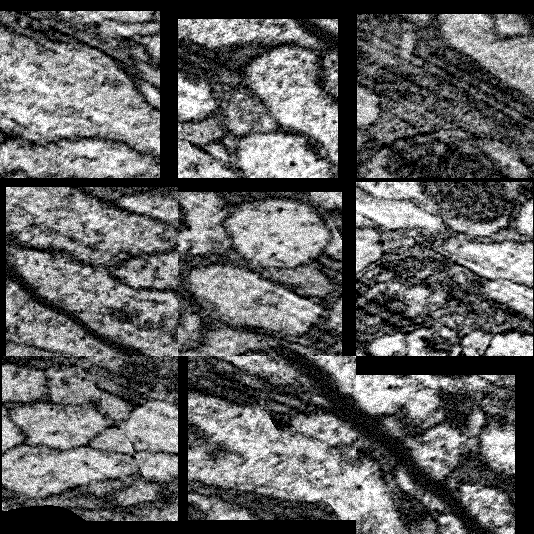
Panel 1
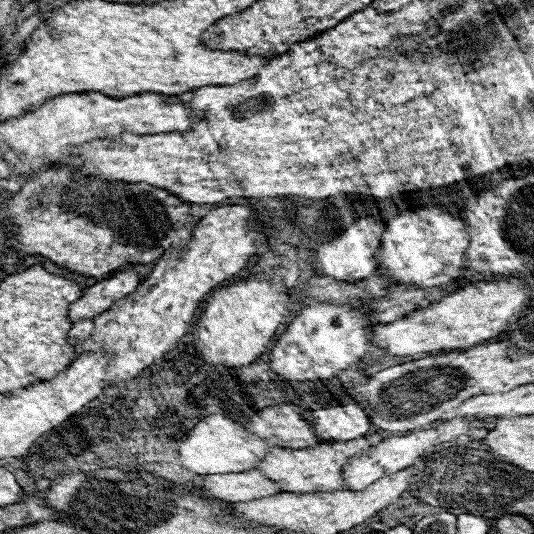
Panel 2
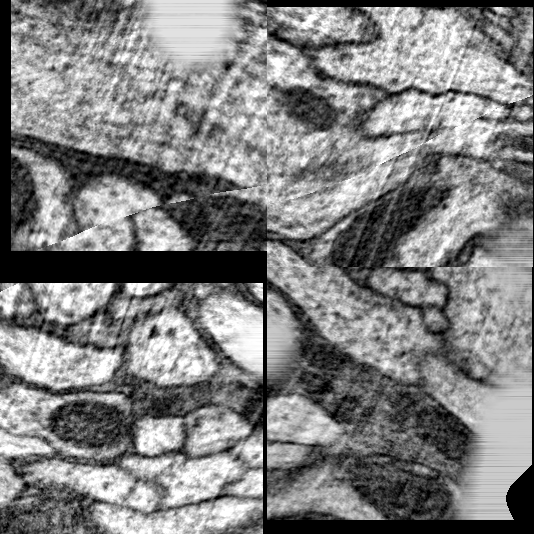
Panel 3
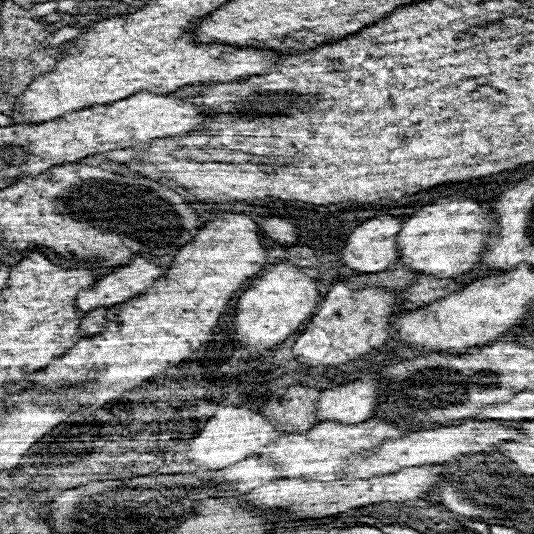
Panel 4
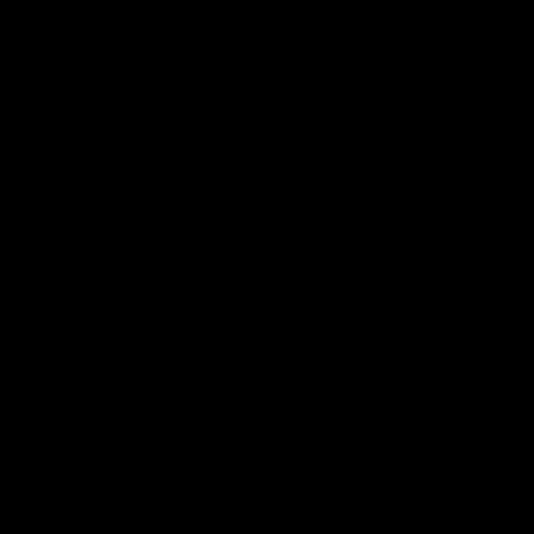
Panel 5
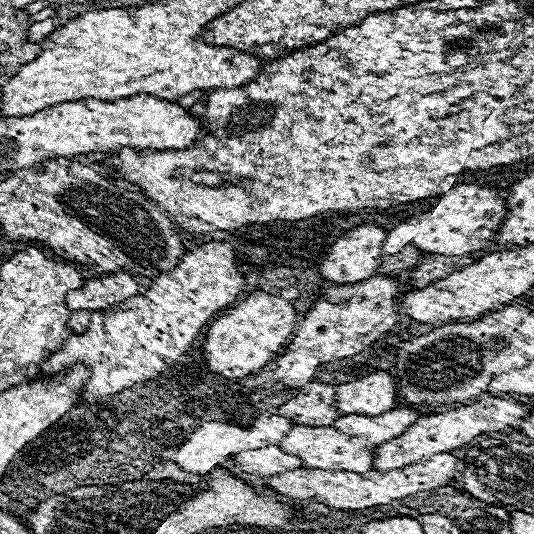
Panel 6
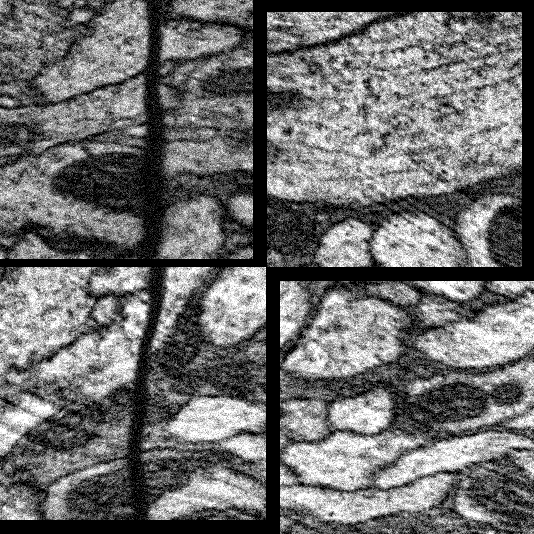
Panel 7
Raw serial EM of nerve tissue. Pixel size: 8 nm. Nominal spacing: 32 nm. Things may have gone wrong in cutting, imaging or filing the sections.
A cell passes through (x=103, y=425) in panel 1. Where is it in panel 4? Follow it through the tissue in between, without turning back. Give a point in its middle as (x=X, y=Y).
(x=319, y=453)

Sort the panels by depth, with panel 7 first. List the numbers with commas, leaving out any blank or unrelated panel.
7, 4, 6, 3, 2, 1

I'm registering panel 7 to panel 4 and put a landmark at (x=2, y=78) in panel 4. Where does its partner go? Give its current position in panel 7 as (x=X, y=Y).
(x=12, y=63)

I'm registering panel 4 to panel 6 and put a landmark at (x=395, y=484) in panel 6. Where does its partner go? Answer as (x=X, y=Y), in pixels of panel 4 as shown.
(x=356, y=493)

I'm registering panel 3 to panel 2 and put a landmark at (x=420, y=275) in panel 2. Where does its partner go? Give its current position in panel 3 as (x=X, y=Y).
(x=84, y=309)

